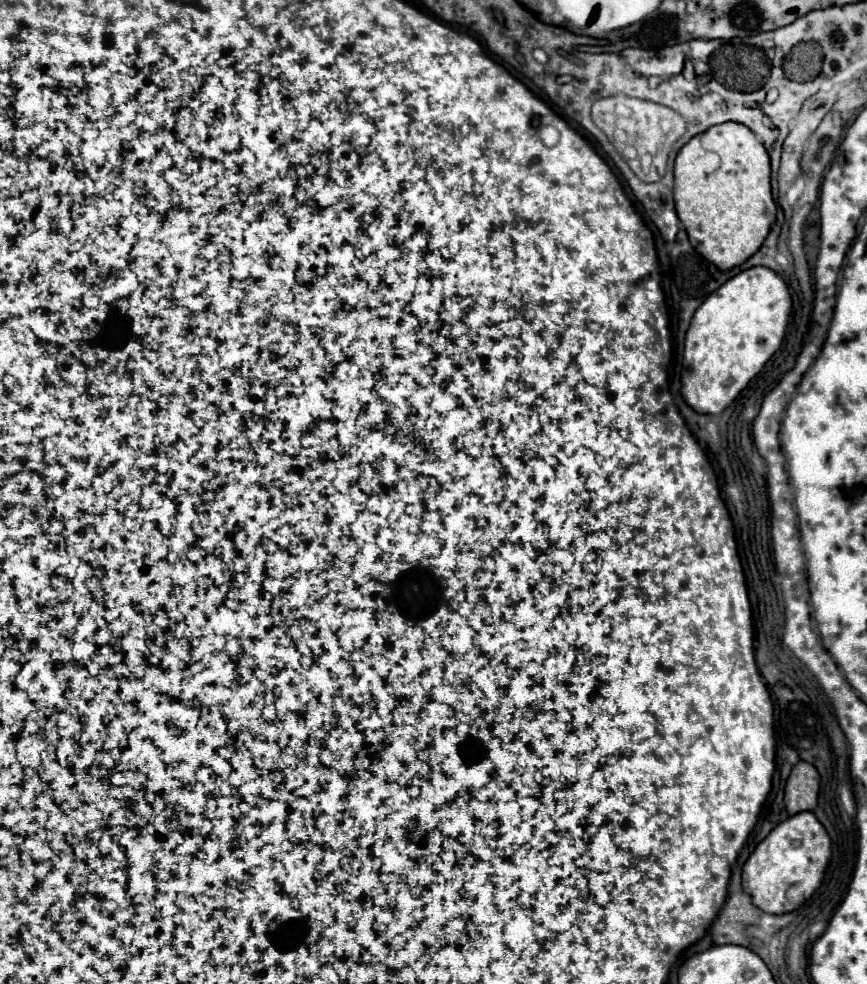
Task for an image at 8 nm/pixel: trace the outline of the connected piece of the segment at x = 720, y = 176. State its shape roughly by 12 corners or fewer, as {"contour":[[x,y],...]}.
{"contour":[[739,122],[675,158],[675,210],[719,270],[775,222],[769,154]]}

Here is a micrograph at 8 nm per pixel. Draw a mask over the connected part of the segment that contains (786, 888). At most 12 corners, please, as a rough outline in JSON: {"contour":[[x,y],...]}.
{"contour":[[813,812],[777,824],[743,864],[767,914],[819,888],[829,834]]}

